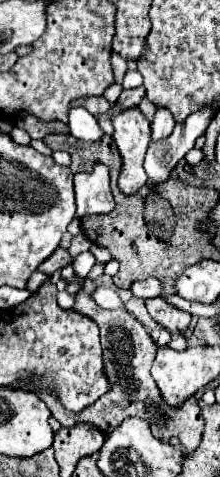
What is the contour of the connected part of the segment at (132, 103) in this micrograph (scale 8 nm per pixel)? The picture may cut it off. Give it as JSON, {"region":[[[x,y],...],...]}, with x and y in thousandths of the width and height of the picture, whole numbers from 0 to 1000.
{"region":[[[623,182],[623,187],[559,187],[559,195],[550,195],[532,220],[541,220],[550,229],[623,224],[632,212],[650,208],[650,199],[659,199],[659,187],[650,187],[650,182]]]}

